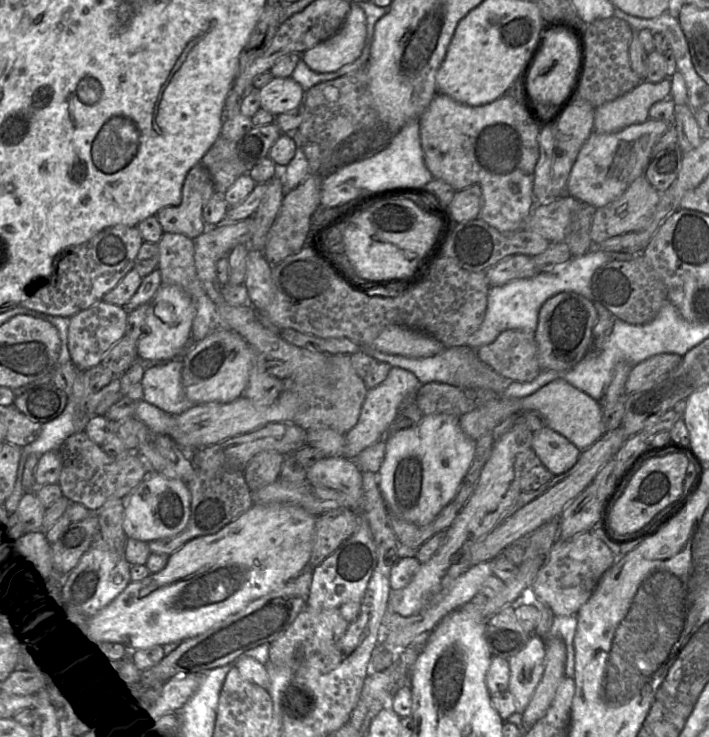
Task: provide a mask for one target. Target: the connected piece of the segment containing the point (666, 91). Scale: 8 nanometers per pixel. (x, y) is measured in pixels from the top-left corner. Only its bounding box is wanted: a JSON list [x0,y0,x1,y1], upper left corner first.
[593,80,671,134]

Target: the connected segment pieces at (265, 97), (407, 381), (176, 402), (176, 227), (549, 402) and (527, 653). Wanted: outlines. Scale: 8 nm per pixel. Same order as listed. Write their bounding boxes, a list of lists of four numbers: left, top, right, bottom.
[[259,77,305,115],[345,367,421,459],[141,358,195,415],[155,163,215,239],[519,380,604,453],[508,635,546,715]]

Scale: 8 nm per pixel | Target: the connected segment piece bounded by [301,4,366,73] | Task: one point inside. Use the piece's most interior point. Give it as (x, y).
(344, 47)

